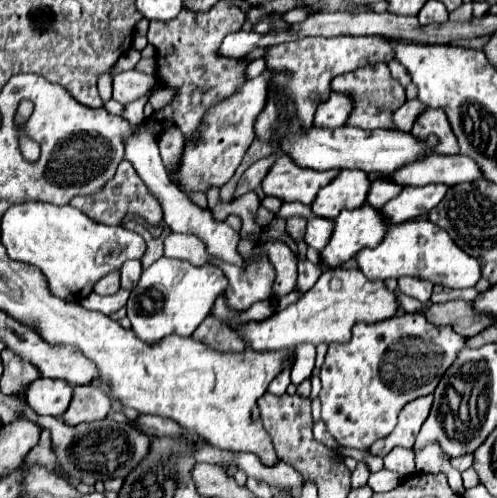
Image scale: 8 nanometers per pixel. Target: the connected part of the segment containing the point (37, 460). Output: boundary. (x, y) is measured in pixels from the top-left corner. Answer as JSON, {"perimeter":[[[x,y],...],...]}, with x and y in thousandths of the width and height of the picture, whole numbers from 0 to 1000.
{"perimeter":[[[87,863],[82,867],[82,884],[78,892],[54,912],[54,928],[66,928],[66,932],[111,932],[115,928],[115,916],[103,900],[103,876]]]}

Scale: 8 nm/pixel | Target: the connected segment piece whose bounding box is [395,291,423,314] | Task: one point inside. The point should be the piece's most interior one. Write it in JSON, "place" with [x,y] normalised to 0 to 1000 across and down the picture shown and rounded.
{"place":[825,612]}

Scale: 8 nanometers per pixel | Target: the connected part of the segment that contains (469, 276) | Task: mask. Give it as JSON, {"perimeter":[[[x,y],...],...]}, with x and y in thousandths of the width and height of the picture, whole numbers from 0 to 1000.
{"perimeter":[[[855,438],[823,442],[815,450],[787,454],[771,482],[755,498],[726,502],[718,514],[718,538],[742,554],[742,562],[779,562],[807,554],[835,554],[883,570],[891,578],[948,578],[968,562],[968,534],[960,522],[928,506],[903,470]]]}

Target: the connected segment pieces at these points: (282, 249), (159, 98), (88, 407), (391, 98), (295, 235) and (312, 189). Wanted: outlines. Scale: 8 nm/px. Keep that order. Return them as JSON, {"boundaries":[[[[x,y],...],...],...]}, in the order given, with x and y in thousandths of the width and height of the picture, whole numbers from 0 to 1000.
{"boundaries":[[[[537,486],[537,490],[525,490],[525,498],[537,502],[541,522],[557,546],[553,570],[549,570],[553,594],[569,594],[569,590],[590,586],[594,566],[598,566],[598,518],[594,518],[594,510],[565,486]]],[[[324,177],[324,181],[312,181],[312,185],[308,185],[300,209],[308,213],[308,221],[316,221],[316,217],[332,217],[332,209],[348,205],[348,197],[352,197],[348,177]]],[[[151,775],[151,791],[139,823],[127,831],[131,851],[163,851],[207,843],[223,827],[223,803],[203,779]]],[[[738,129],[730,137],[718,137],[710,145],[686,149],[666,165],[666,177],[674,185],[698,185],[714,197],[714,217],[702,237],[702,253],[722,253],[734,261],[755,257],[791,257],[791,225],[815,209],[815,177],[783,149],[779,129]]],[[[586,434],[577,442],[577,466],[581,466],[581,474],[590,482],[610,482],[614,450],[618,450],[618,438],[610,438],[610,434]]],[[[561,313],[525,373],[533,394],[553,394],[569,406],[626,410],[642,378],[662,369],[674,353],[678,345],[630,345],[622,337],[602,337],[577,313]]]]}

